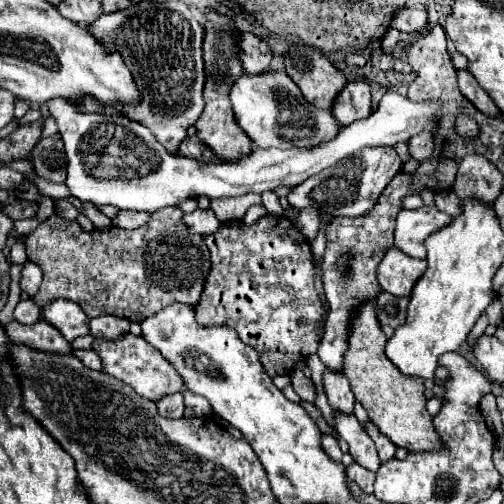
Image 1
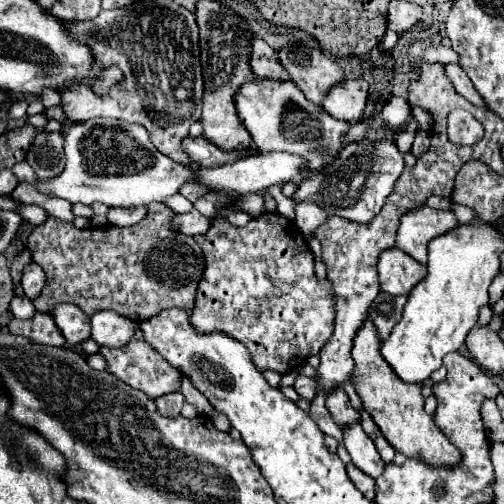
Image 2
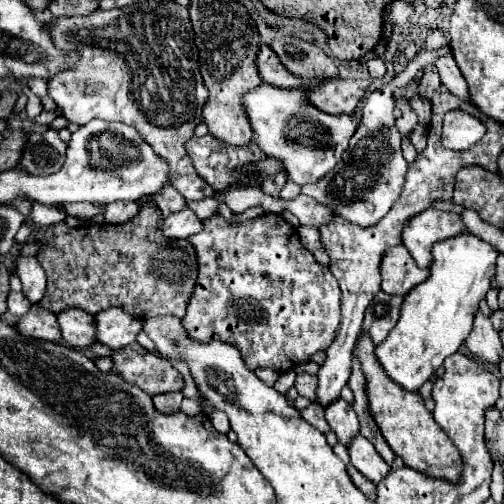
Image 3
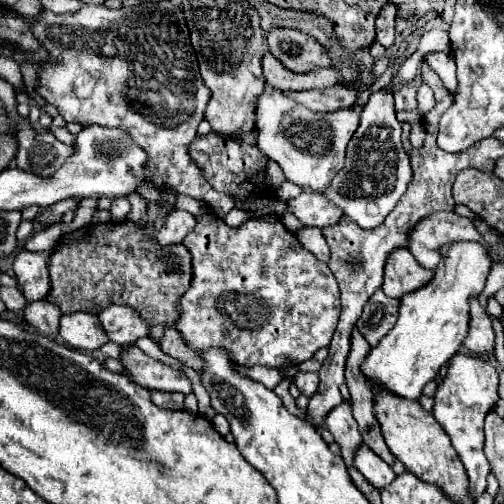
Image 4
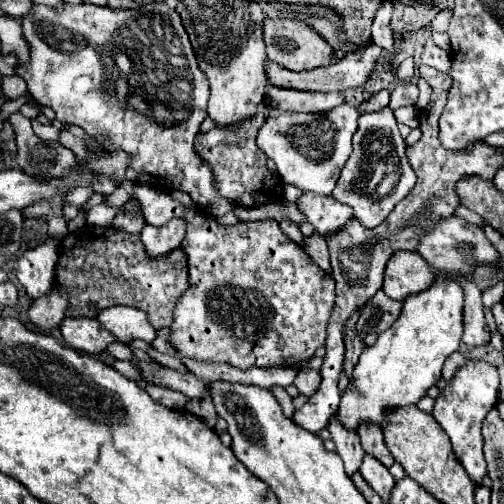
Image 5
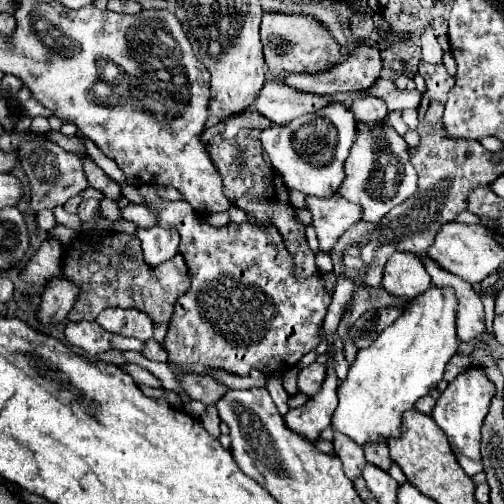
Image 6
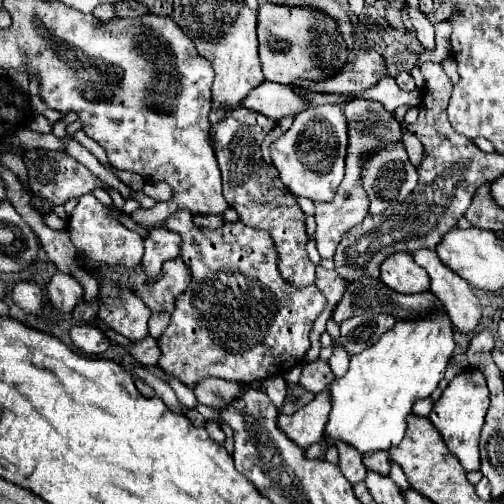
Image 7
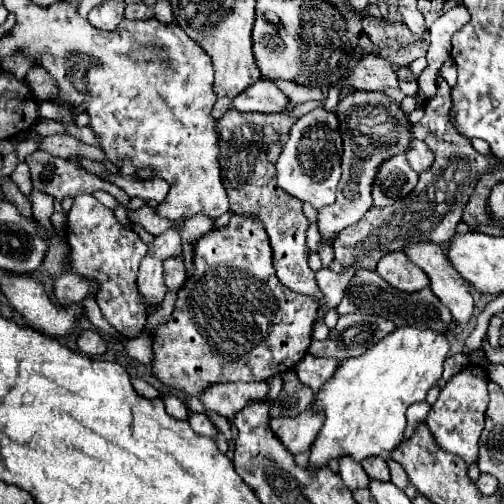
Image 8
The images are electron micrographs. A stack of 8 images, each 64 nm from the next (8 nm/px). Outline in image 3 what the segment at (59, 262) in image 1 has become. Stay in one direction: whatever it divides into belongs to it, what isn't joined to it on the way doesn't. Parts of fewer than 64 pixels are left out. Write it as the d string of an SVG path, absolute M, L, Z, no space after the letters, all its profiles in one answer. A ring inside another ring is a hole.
M148 200L128 224L70 228L66 222L58 222L40 228L34 236L40 242L36 260L46 270L48 288L38 304L50 312L82 308L94 316L100 310L116 306L138 320L164 314L182 318L196 286L196 250L188 240L168 240L158 228L160 220L162 210L154 200Z

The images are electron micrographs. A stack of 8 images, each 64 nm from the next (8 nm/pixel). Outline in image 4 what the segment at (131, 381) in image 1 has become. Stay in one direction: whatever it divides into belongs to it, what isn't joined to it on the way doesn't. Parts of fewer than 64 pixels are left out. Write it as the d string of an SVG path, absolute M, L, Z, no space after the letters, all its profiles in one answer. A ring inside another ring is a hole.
M136 344L122 348L120 362L128 374L130 380L136 380L138 386L148 388L150 392L162 390L162 392L182 392L190 394L192 386L184 372L178 372L170 368L168 364L162 364L160 360L154 360L146 356Z

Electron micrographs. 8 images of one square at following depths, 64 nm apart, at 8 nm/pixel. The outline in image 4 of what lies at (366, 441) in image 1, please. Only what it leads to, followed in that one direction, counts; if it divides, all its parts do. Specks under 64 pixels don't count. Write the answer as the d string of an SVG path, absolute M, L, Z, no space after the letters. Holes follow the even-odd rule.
M366 444L360 446L360 452L356 452L356 460L354 460L354 466L364 474L364 478L376 486L378 490L384 488L386 484L392 482L392 478L396 476L394 470L384 464L384 460L380 460L380 456L376 456Z

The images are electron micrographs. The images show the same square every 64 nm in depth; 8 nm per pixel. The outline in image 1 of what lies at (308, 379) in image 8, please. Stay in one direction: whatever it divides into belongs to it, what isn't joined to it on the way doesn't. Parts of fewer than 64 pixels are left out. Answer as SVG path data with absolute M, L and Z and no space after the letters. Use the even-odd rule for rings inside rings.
M300 360L300 362L296 362L296 366L294 366L294 370L292 370L292 374L290 374L290 378L292 378L292 388L296 390L296 394L302 398L302 400L306 400L306 402L314 402L316 400L316 386L314 386L314 382L310 380L310 378L306 378L304 376L304 360Z

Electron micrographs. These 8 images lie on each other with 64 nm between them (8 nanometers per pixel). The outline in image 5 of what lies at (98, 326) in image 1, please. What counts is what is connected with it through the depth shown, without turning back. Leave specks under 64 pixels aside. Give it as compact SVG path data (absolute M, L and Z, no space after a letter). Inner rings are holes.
M112 306L104 312L100 312L98 322L112 332L112 336L122 342L128 344L136 338L152 344L152 340L156 338L156 330L150 326L148 318L144 312L136 310L136 308L128 308L128 306Z

